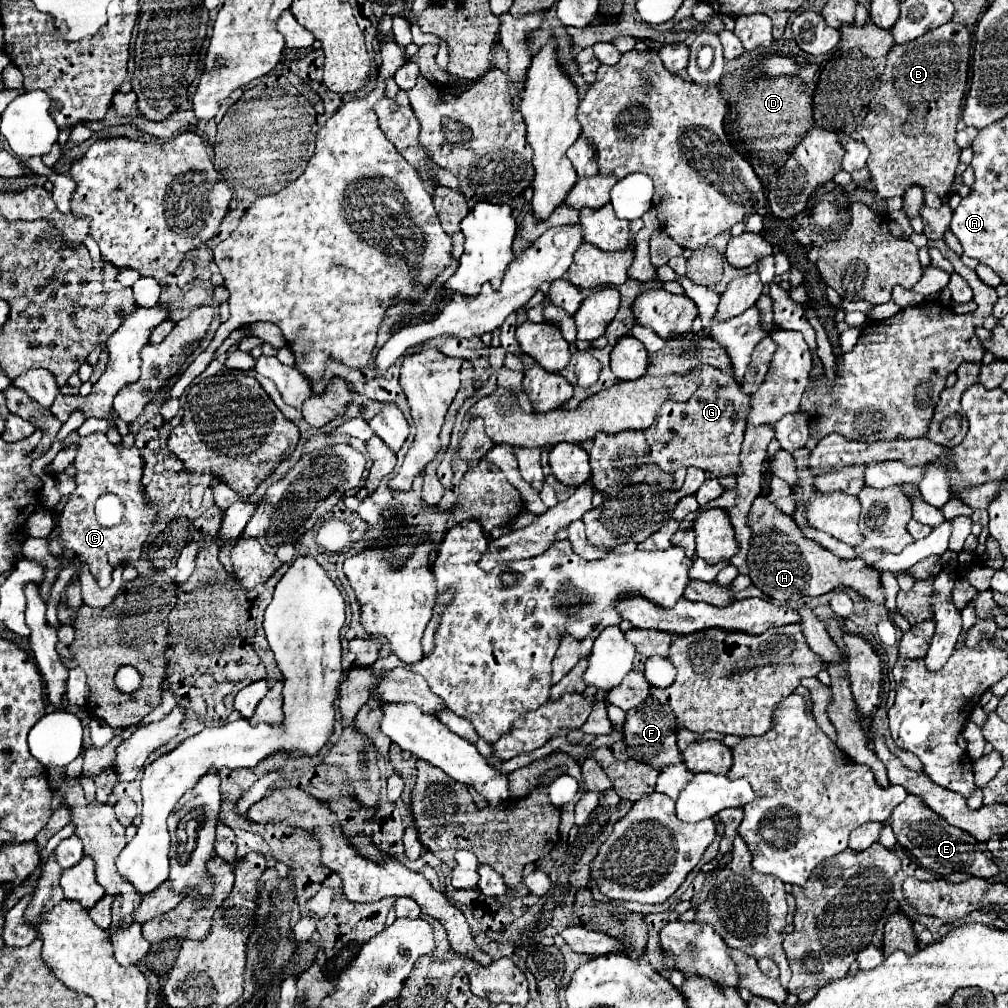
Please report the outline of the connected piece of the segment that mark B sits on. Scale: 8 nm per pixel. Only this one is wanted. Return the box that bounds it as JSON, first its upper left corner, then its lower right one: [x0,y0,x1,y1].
[858,23,972,199]

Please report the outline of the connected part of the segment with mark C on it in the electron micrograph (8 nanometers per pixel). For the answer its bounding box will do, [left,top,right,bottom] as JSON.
[60,433,158,587]

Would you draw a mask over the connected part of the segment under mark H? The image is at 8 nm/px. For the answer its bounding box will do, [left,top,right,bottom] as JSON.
[748,495,884,605]

